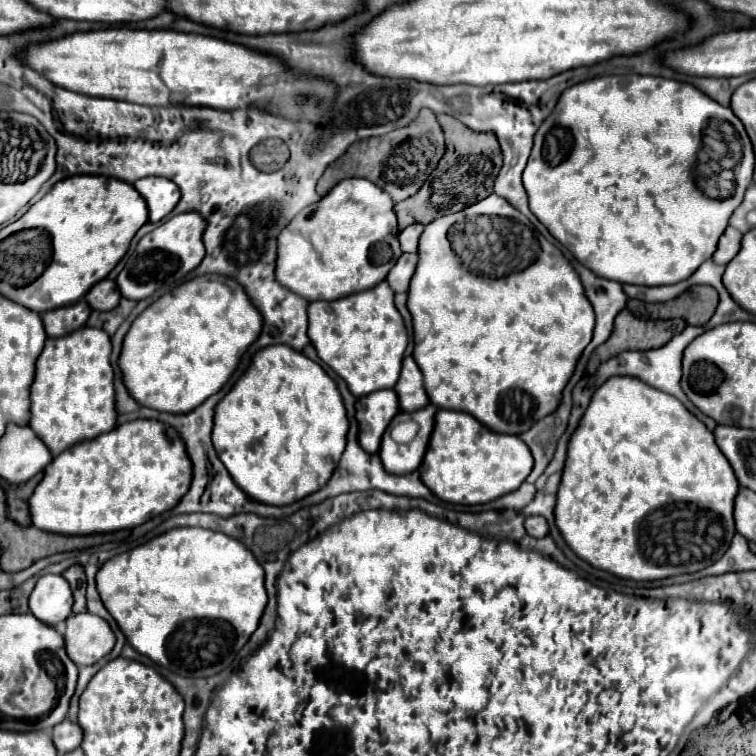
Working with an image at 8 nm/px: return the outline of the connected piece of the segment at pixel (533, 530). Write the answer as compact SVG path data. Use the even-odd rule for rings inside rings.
M525 517L525 529L531 537L545 537L549 533L547 521L543 517Z

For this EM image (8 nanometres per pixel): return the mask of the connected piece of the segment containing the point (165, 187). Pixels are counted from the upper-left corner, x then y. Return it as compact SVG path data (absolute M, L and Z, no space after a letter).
M143 177L133 185L147 203L151 223L159 223L163 217L167 217L181 197L179 187L165 177Z

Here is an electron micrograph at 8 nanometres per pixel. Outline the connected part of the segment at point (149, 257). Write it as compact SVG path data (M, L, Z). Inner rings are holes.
M191 211L191 213L181 213L181 215L169 217L155 231L145 235L137 243L133 259L127 261L125 269L117 277L121 295L125 299L141 301L145 297L151 297L163 285L177 285L205 257L205 247L203 247L203 239L201 239L203 231L205 231L205 219L199 213Z

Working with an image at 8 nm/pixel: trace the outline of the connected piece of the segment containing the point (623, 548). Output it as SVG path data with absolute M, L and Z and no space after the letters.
M611 377L601 385L587 407L587 411L581 417L579 427L575 429L573 437L569 439L567 445L567 459L561 475L561 483L557 489L557 505L555 505L555 523L565 539L565 543L575 551L577 557L587 561L589 565L603 569L607 573L613 573L621 579L633 579L633 581L655 581L655 579L665 579L681 573L695 573L701 571L709 565L713 565L731 545L731 539L735 535L735 525L733 525L733 499L737 495L739 481L717 447L713 433L691 413L685 409L681 401L675 397L669 397L667 393L661 393L653 389L651 385L645 385L643 381L637 381L635 377Z

